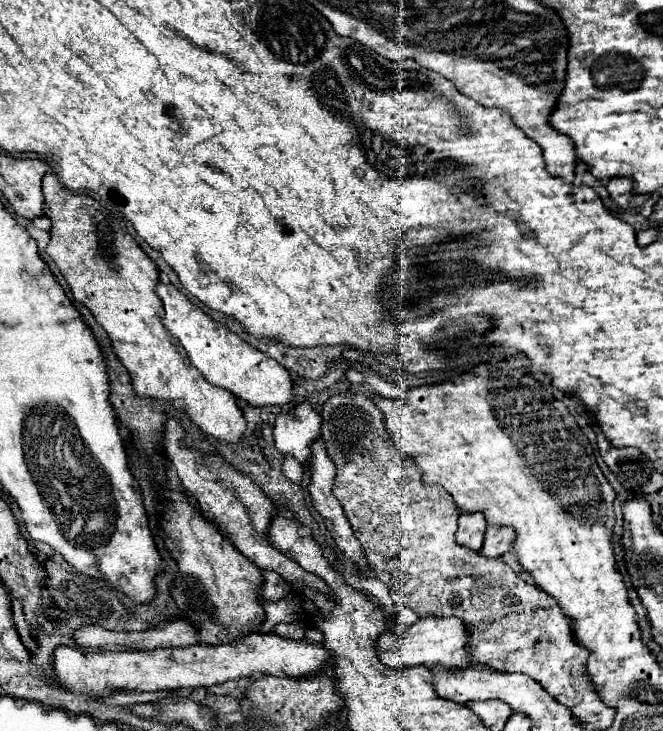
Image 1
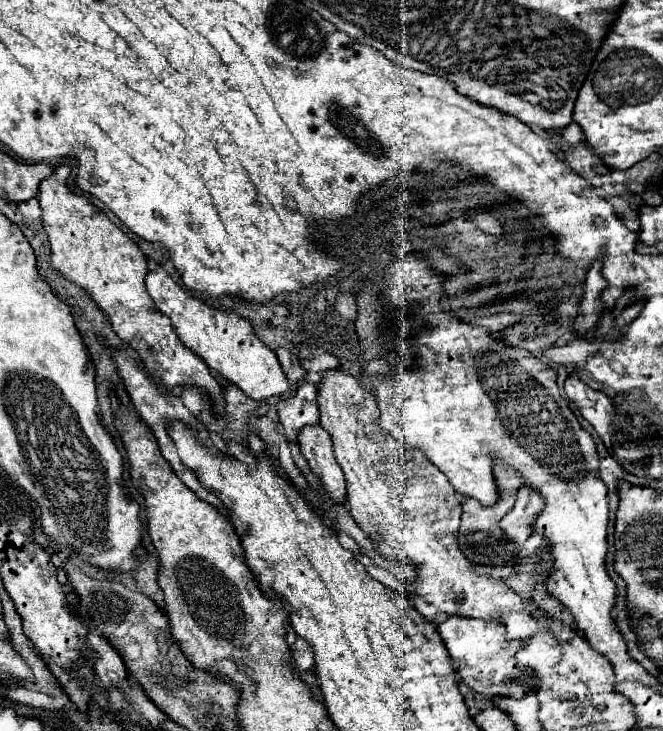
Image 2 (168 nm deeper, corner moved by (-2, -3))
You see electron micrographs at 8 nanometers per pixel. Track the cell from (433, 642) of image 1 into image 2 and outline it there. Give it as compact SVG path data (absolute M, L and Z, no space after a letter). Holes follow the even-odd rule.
M450 616L446 622L436 626L438 634L444 640L446 650L450 652L450 658L456 662L456 672L462 680L462 684L466 684L470 690L484 694L484 696L522 696L526 692L536 692L536 680L534 674L526 668L522 668L520 664L514 662L514 654L518 650L518 640L506 640L506 630L500 622L496 620L476 620L476 618L460 618L460 616Z

